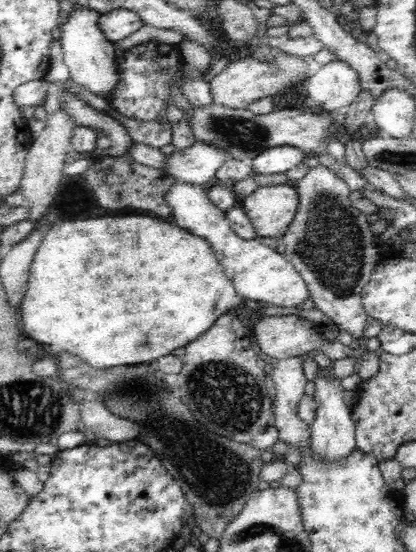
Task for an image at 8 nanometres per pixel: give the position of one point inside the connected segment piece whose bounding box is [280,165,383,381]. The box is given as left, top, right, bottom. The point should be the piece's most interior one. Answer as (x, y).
(330, 243)

